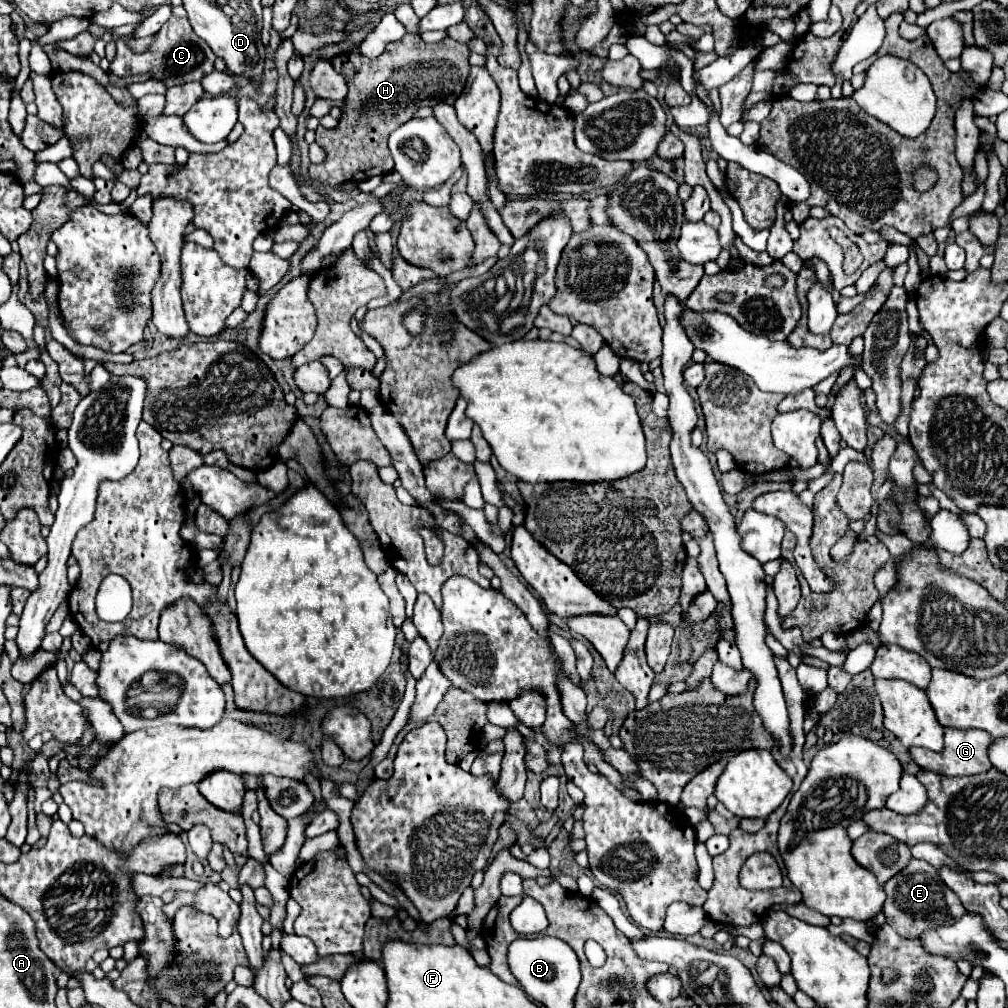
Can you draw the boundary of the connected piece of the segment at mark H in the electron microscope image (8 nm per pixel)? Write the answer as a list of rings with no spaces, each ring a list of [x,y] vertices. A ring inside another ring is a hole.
[[[407,33],[399,41],[387,43],[383,55],[369,59],[359,47],[353,53],[343,53],[331,59],[333,67],[345,77],[349,93],[341,109],[335,129],[317,127],[317,143],[325,149],[325,161],[309,165],[309,181],[329,191],[345,181],[365,181],[373,175],[387,175],[393,171],[393,159],[387,147],[391,131],[415,117],[421,107],[435,107],[435,103],[453,105],[465,87],[469,75],[469,49],[463,43],[445,37],[439,45],[427,45],[419,35]]]

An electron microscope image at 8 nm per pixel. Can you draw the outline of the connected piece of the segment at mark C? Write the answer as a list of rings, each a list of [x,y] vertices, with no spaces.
[[[171,15],[169,21],[161,27],[155,43],[141,55],[133,53],[127,47],[125,39],[117,39],[117,55],[111,61],[109,71],[119,77],[149,73],[153,79],[159,79],[161,83],[165,83],[165,87],[173,87],[173,85],[183,85],[189,81],[201,81],[207,73],[213,71],[213,61],[215,57],[213,57],[211,47],[193,33],[189,19],[179,19]]]

